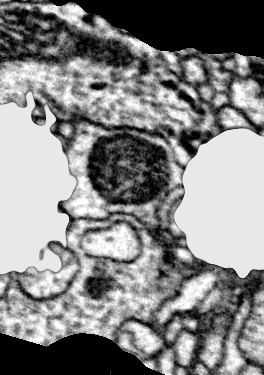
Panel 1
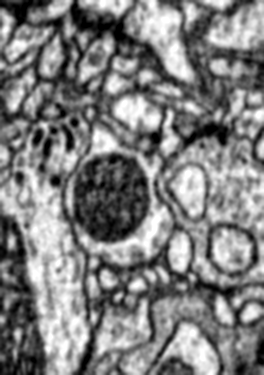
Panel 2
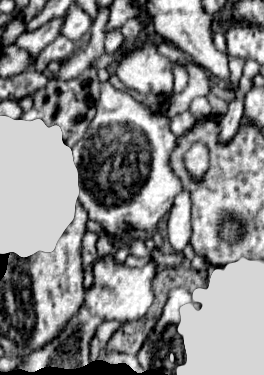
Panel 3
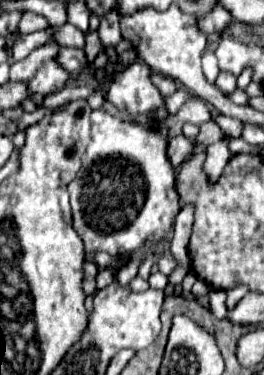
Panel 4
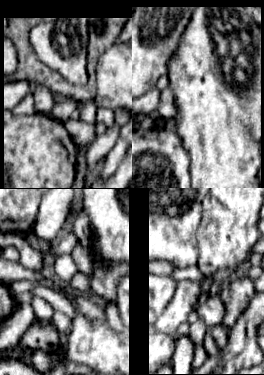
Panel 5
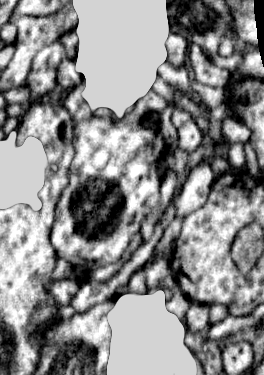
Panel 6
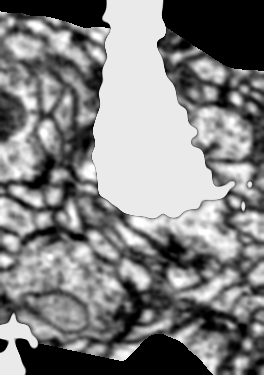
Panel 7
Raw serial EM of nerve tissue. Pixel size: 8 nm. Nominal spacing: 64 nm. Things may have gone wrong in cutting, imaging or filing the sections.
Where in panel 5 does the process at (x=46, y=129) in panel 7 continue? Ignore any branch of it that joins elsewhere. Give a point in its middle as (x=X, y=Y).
(x=144, y=104)

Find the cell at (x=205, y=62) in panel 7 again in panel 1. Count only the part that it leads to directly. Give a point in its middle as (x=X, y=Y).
(x=193, y=71)

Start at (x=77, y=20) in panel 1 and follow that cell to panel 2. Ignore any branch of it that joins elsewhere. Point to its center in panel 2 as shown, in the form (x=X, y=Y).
(x=36, y=334)

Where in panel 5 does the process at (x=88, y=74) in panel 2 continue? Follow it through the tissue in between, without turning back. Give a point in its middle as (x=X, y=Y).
(x=180, y=361)

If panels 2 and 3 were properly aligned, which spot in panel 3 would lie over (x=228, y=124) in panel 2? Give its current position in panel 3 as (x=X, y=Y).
(x=237, y=101)

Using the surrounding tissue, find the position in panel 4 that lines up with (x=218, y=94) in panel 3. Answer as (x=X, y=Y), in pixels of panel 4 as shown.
(x=208, y=118)

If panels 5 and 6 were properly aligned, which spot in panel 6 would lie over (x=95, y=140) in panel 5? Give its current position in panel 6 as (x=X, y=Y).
(x=151, y=273)

